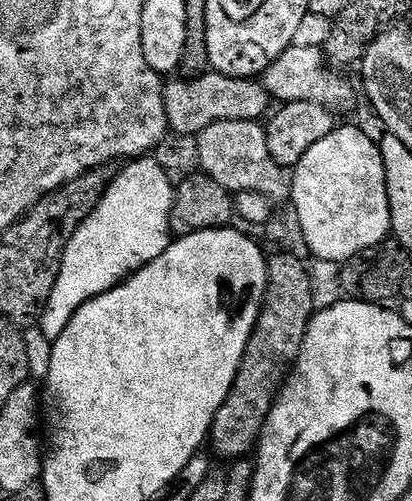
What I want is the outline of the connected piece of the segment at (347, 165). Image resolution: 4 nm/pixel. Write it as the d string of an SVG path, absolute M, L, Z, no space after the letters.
M336 126L329 135L321 138L321 142L305 150L292 172L295 173L289 176L289 204L293 206L293 213L303 219L307 239L320 256L336 259L350 256L383 236L384 229L387 229L386 188L389 177L385 174L379 144L371 141L361 129Z

